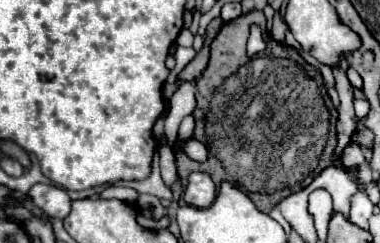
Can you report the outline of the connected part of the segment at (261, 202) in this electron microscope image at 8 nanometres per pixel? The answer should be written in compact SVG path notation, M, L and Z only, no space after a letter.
M285 189L279 191L279 193L273 193L273 195L263 195L263 193L247 193L247 195L249 195L249 199L257 205L259 211L269 213L269 211L285 197Z

